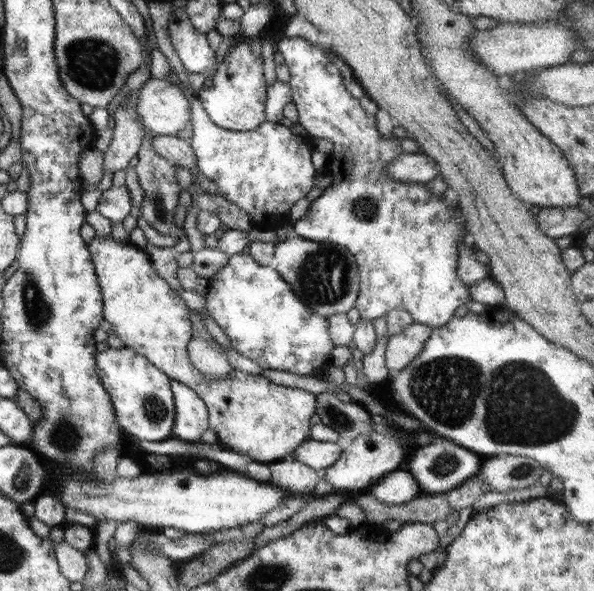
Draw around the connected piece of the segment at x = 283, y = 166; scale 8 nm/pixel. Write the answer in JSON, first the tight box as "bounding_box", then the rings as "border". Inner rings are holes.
{"bounding_box":[168,69,326,230],"border":[[[173,69],[168,78],[188,98],[192,125],[192,138],[188,142],[194,149],[199,171],[216,182],[220,195],[248,214],[256,230],[280,225],[287,219],[291,207],[312,190],[316,176],[326,175],[325,170],[317,171],[312,163],[314,149],[308,138],[292,134],[280,123],[267,121],[256,130],[224,130],[208,118],[200,100],[186,90]]]}

